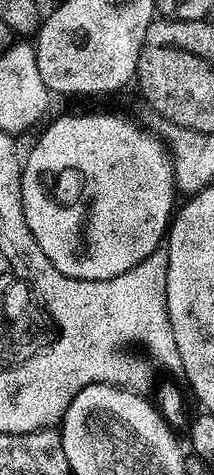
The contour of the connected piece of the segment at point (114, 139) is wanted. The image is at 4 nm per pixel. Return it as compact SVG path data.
M87 112L84 116L59 116L39 136L39 141L31 148L31 153L26 153L21 164L23 179L17 185L17 194L23 200L23 223L26 231L45 250L45 258L61 274L78 280L104 280L117 278L117 274L125 274L133 266L140 264L149 254L156 251L164 241L169 219L173 214L171 202L177 197L175 187L175 172L168 151L158 144L151 136L146 136L137 125L123 116L110 116L107 112Z

